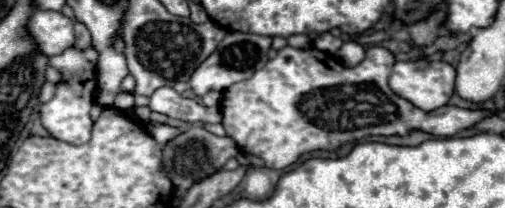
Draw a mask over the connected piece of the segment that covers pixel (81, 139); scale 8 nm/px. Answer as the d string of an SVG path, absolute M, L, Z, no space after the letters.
M72 46L62 54L52 56L48 64L60 72L62 80L56 84L54 98L46 104L40 104L40 122L50 132L50 136L70 144L84 144L90 140L90 130L94 126L94 120L90 118L90 108L94 104L94 94L98 86L98 78L96 78L98 50L94 46L86 50Z

